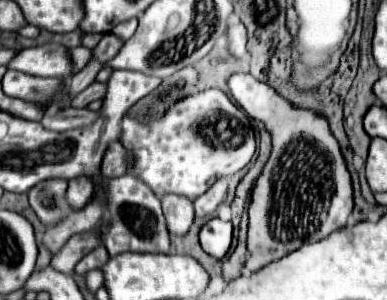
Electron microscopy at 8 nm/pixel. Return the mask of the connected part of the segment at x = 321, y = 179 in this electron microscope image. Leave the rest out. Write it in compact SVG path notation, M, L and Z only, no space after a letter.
M236 72L228 78L228 88L232 98L238 102L248 116L254 120L264 122L268 132L272 134L272 154L270 160L258 178L254 190L252 190L252 202L248 208L250 224L248 224L248 250L250 258L246 262L246 272L254 274L268 266L270 262L276 262L284 258L286 254L298 250L306 242L318 242L326 236L330 236L334 230L340 230L346 226L346 220L352 212L352 182L350 174L346 170L344 158L340 154L340 146L336 138L332 136L326 118L310 112L310 110L296 110L292 108L282 96L278 96L268 84L256 80L252 74Z

